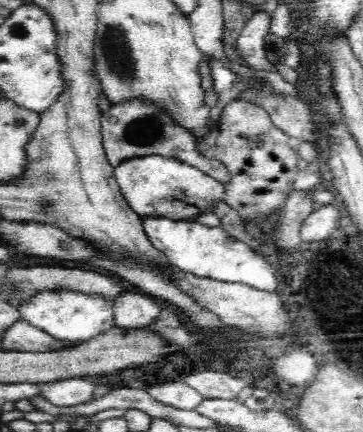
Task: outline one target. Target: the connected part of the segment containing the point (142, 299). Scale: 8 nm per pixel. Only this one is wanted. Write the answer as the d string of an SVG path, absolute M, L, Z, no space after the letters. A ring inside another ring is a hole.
M128 290L113 301L113 306L116 327L142 329L157 318L165 305L152 295Z

